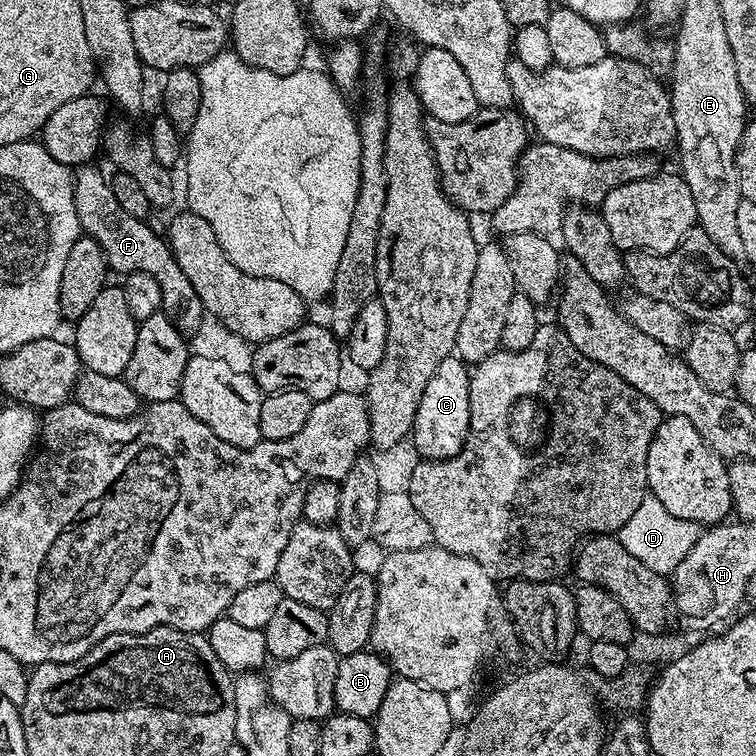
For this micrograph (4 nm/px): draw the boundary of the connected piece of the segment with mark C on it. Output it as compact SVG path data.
M447 356L430 374L426 390L422 390L422 402L418 402L418 414L412 423L410 444L416 447L417 457L425 460L449 460L462 450L470 426L469 365L459 356Z

